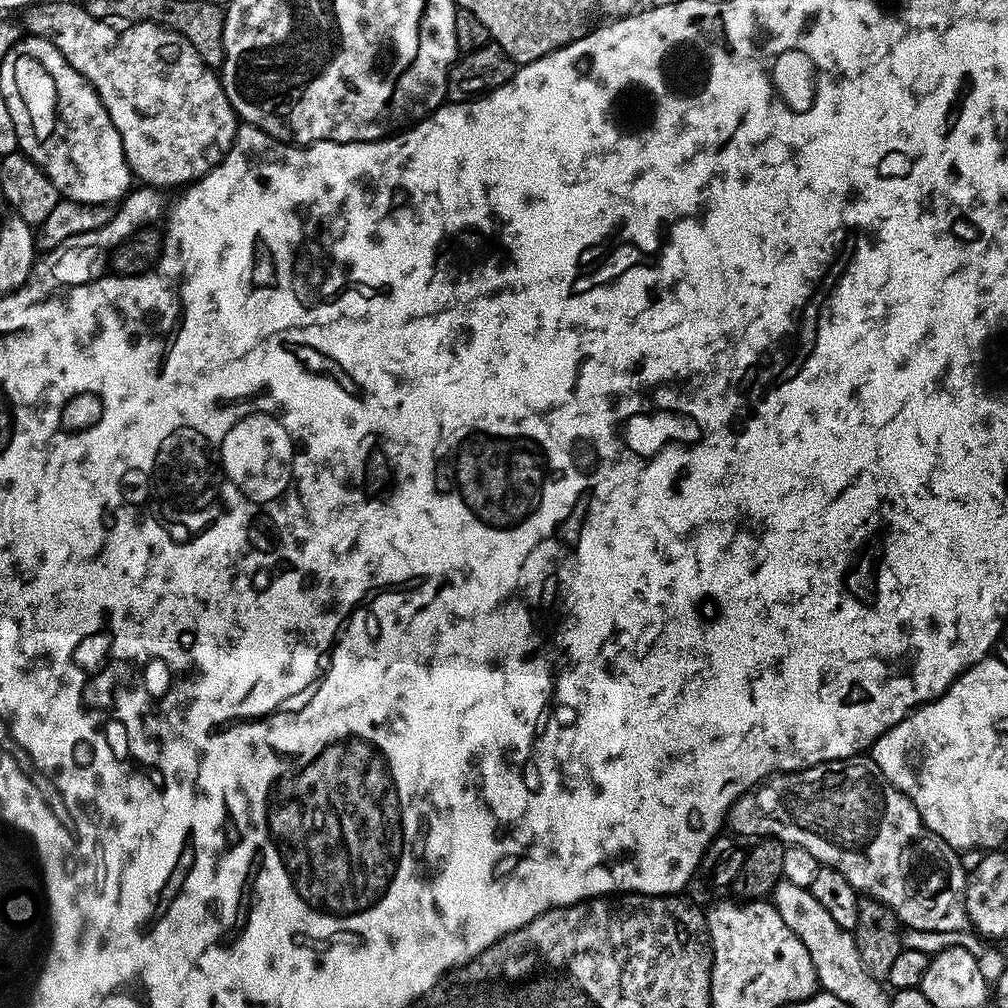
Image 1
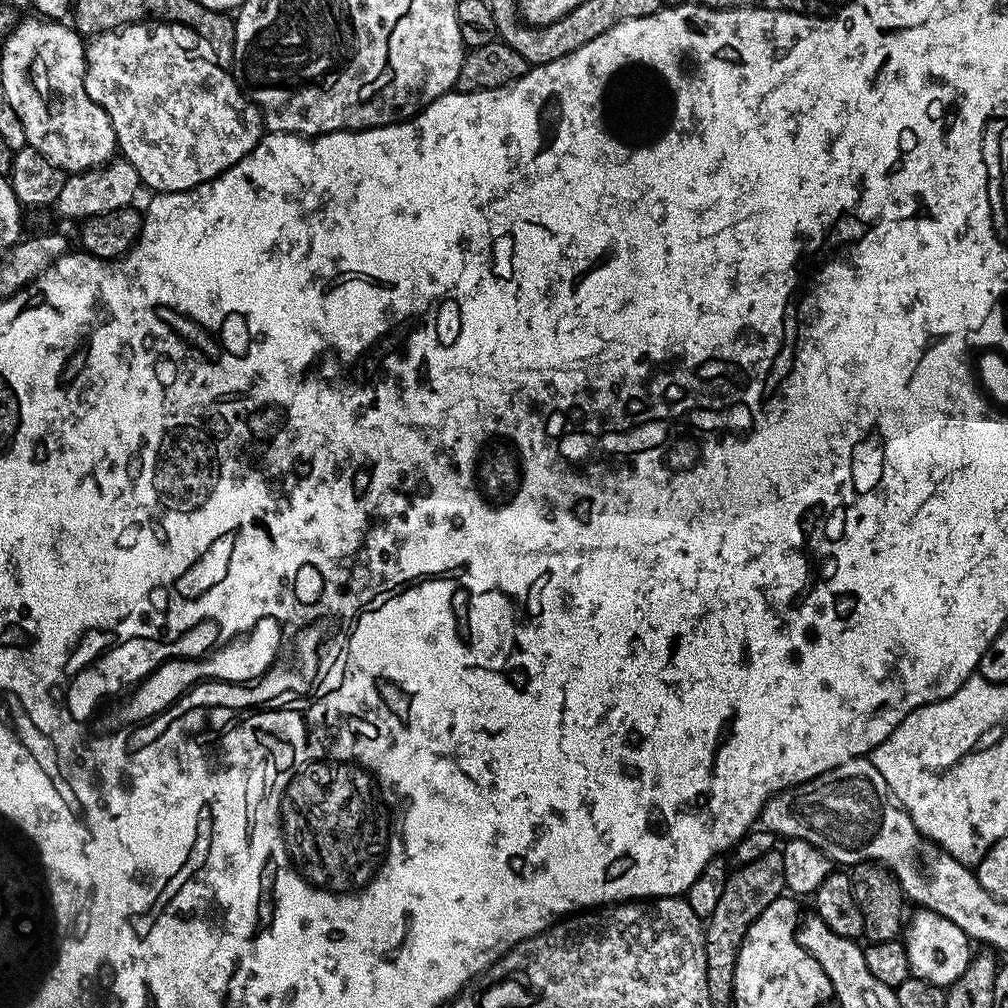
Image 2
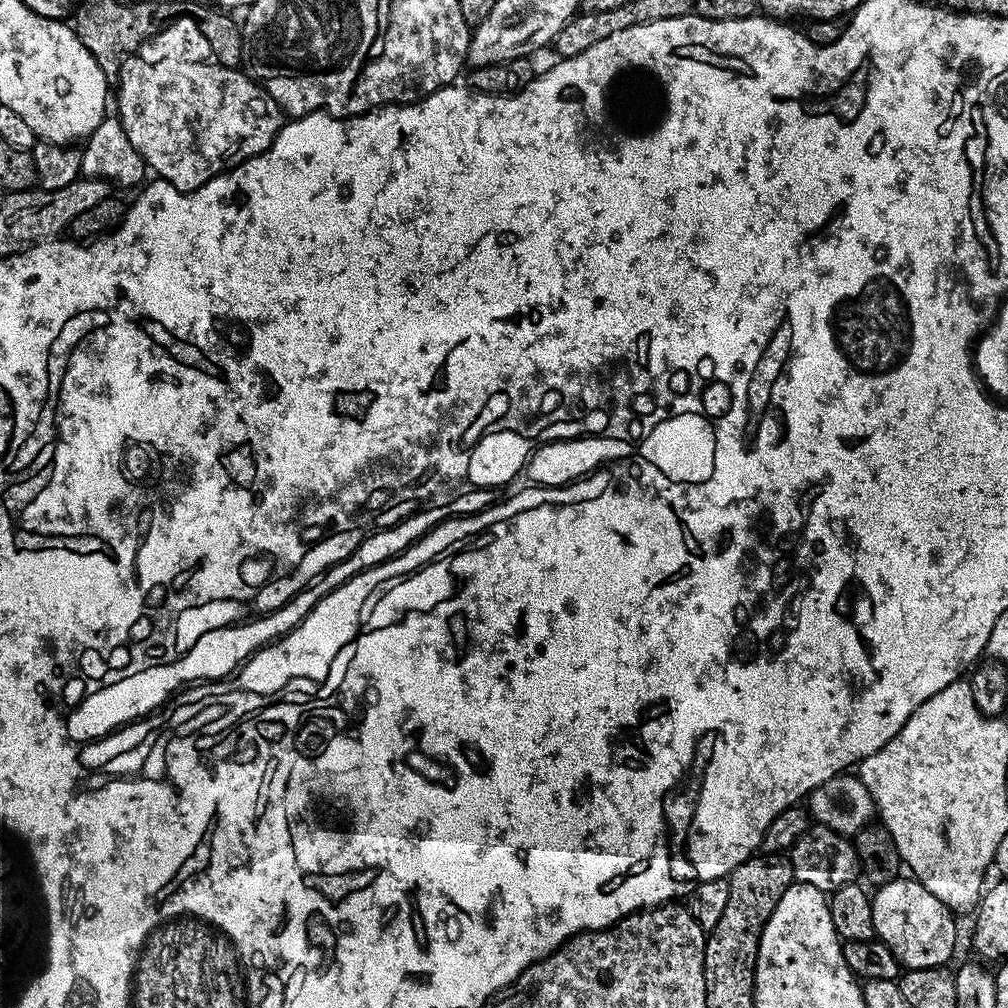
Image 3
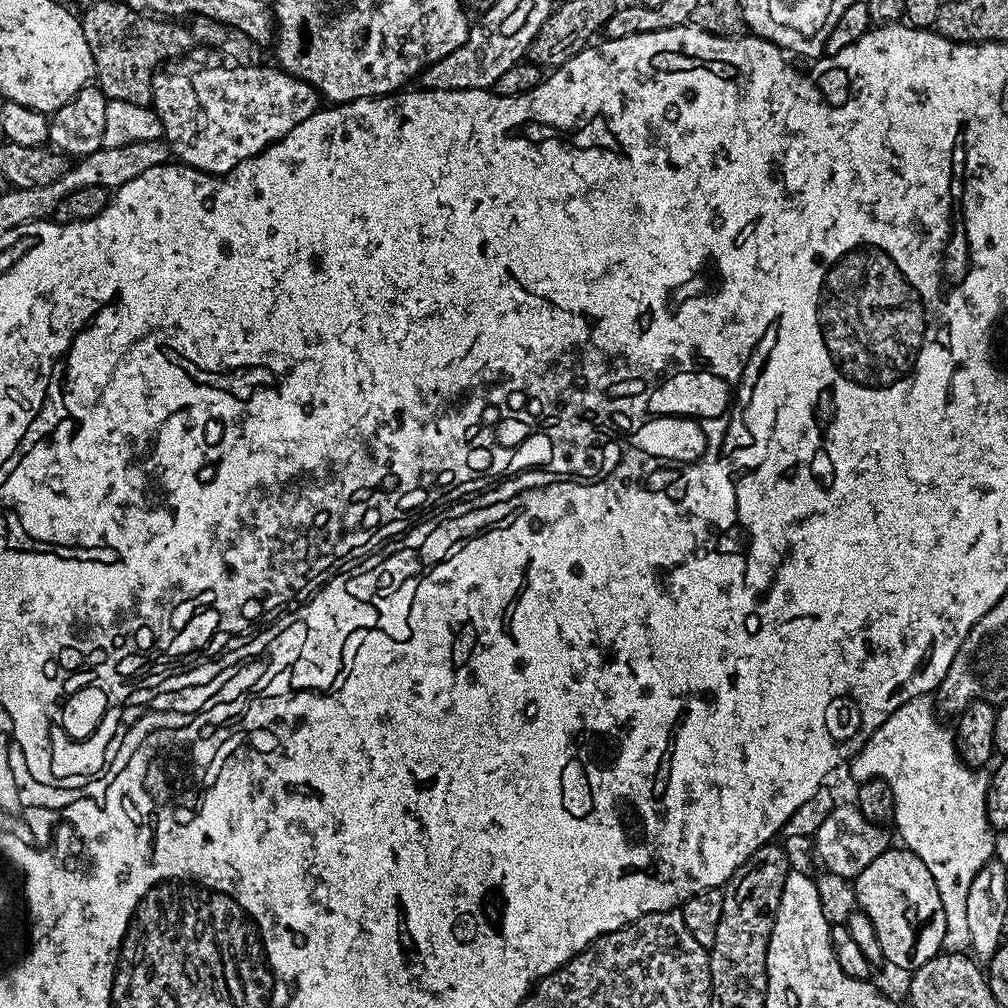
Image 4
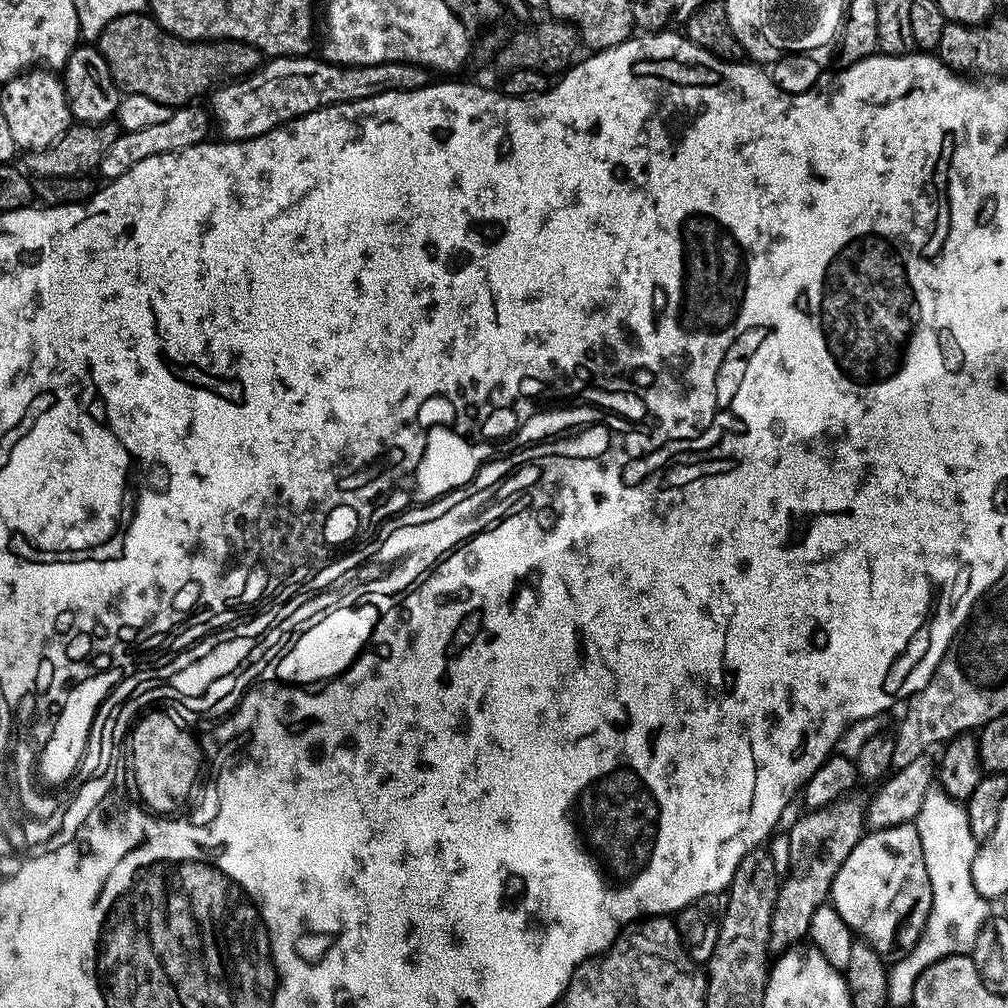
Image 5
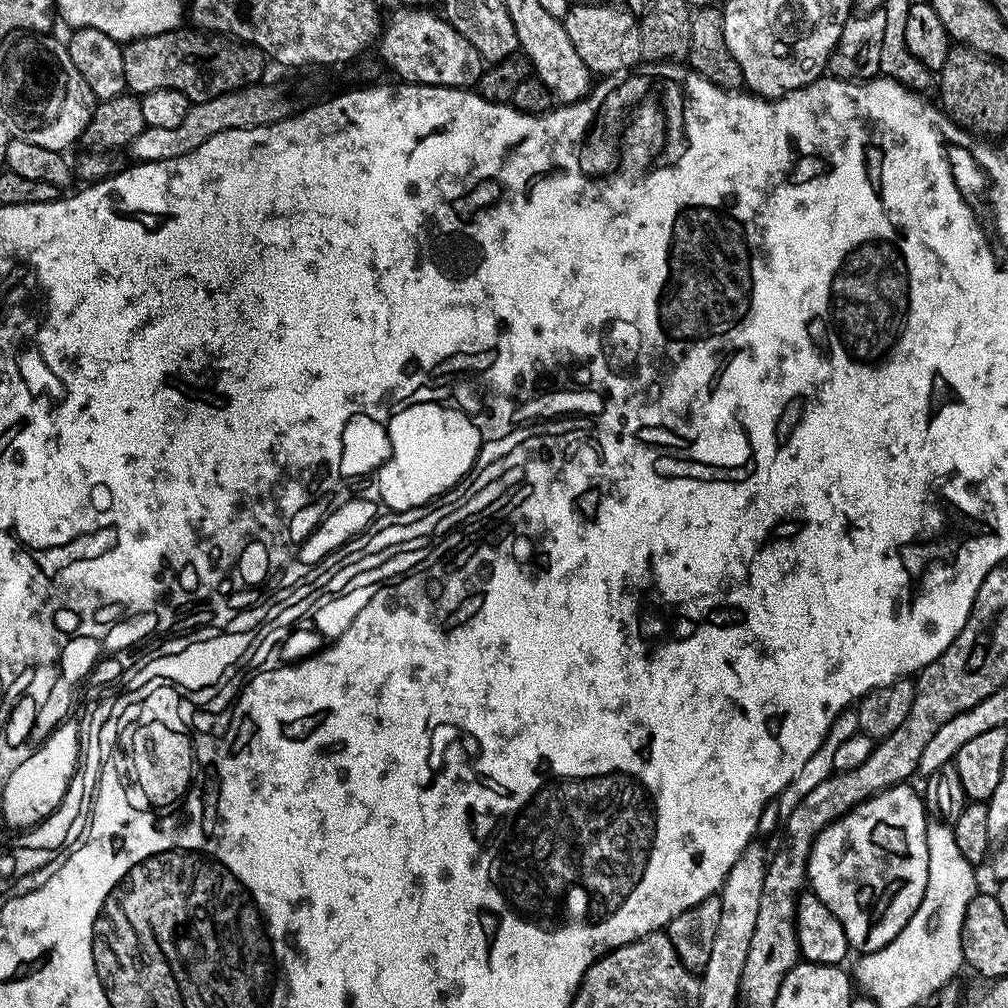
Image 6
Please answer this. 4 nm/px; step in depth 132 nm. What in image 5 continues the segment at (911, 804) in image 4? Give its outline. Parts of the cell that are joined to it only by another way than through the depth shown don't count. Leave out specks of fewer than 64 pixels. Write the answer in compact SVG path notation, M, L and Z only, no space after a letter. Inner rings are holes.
M944 798L941 801L940 808L936 804L929 803L923 809L922 821L924 820L924 825L921 823L918 828L920 845L924 851L924 865L928 871L930 886L932 887L932 905L930 906L928 921L914 950L906 958L897 960L891 965L888 973L888 1003L892 1006L895 1004L911 1005L914 986L918 982L922 970L934 966L934 962L947 956L962 956L971 953L972 949L976 947L976 939L982 926L990 918L989 903L978 894L978 890L974 890L974 882L972 881L972 863L978 842L970 834L968 809L963 803L955 800Z

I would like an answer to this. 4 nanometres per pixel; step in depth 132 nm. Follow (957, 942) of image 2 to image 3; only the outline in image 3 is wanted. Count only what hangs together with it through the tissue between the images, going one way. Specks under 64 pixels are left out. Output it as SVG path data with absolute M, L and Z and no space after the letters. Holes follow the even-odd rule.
M897 878L879 885L871 893L872 909L874 910L874 930L876 931L875 939L894 954L894 958L905 969L910 968L939 968L947 965L948 959L952 956L952 951L956 948L956 924L953 913L949 912L947 906L926 886L922 886L919 880L915 878Z

